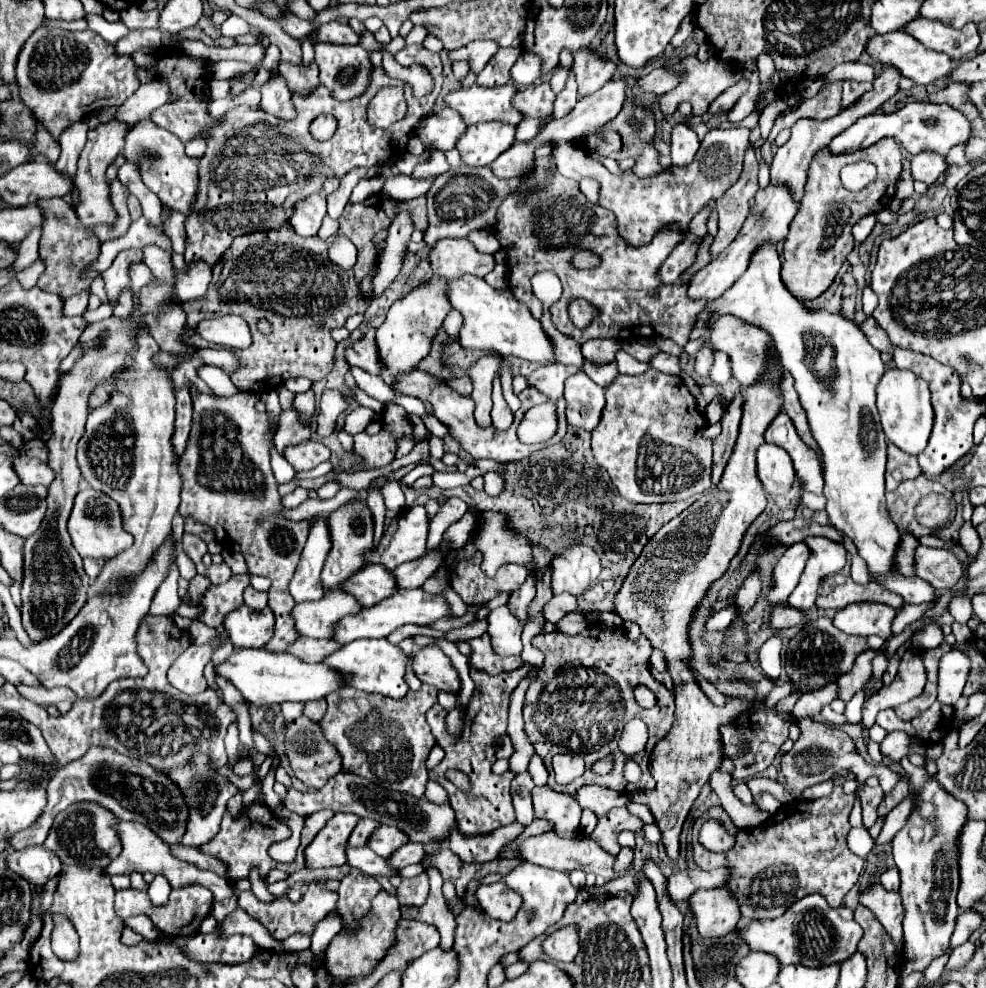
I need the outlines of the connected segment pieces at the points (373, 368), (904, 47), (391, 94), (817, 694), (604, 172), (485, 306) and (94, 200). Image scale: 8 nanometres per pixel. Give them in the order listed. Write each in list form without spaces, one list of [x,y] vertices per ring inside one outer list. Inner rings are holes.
[[[374,327],[346,351],[346,361],[350,365],[356,365],[368,371],[370,375],[380,373],[380,355],[376,355],[376,329]]]
[[[904,31],[872,37],[870,43],[866,45],[866,53],[870,53],[876,61],[898,67],[900,73],[904,77],[912,79],[916,85],[930,85],[930,83],[946,77],[952,69],[952,59],[948,59],[948,55],[940,55],[940,53],[924,47],[922,43],[916,43],[916,39],[912,39],[912,35],[908,35]]]
[[[400,87],[382,89],[368,105],[368,121],[374,127],[388,127],[394,121],[402,119],[404,113],[406,113],[406,101],[404,91]]]
[[[830,683],[828,687],[820,687],[820,689],[814,689],[814,691],[802,695],[798,699],[798,703],[794,705],[794,709],[792,709],[794,719],[818,715],[824,705],[832,703],[838,697],[838,691],[840,691],[840,687],[836,683]]]
[[[742,127],[712,129],[702,139],[698,153],[688,167],[666,167],[660,175],[652,179],[638,179],[636,175],[632,175],[632,171],[626,171],[620,179],[612,175],[602,163],[586,157],[582,149],[572,147],[570,141],[554,143],[552,153],[556,157],[556,167],[560,175],[574,181],[590,177],[600,183],[598,203],[616,215],[620,237],[632,247],[642,247],[648,245],[652,237],[658,233],[658,229],[662,229],[664,225],[676,223],[684,231],[688,231],[690,219],[706,205],[706,201],[718,199],[720,195],[724,195],[726,189],[730,189],[738,181],[742,173],[744,151],[750,145],[748,133],[750,131]]]
[[[464,275],[458,281],[448,283],[448,297],[452,307],[464,315],[464,325],[460,329],[462,347],[484,353],[498,353],[502,357],[520,357],[540,365],[556,361],[554,343],[544,333],[540,319],[532,317],[528,307],[524,307],[524,303],[520,303],[508,287],[494,289],[480,277]]]
[[[112,119],[104,125],[98,125],[96,129],[88,131],[88,141],[78,157],[78,171],[76,171],[76,179],[74,179],[74,185],[78,187],[78,193],[80,193],[80,203],[76,207],[76,213],[86,227],[88,225],[90,227],[114,225],[118,219],[118,215],[112,207],[112,201],[110,201],[110,185],[106,183],[106,169],[116,159],[116,155],[124,149],[124,139],[130,129],[132,129],[132,125]]]

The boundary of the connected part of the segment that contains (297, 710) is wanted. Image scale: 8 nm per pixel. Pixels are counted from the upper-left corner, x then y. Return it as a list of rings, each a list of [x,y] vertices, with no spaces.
[[[284,702],[282,704],[282,715],[286,717],[286,722],[292,722],[303,714],[304,703]]]

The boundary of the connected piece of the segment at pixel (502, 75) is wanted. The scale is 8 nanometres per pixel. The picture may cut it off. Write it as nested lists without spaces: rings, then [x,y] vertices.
[[[500,47],[483,71],[477,75],[477,84],[484,87],[502,86],[512,79],[510,69],[520,51],[510,47]]]

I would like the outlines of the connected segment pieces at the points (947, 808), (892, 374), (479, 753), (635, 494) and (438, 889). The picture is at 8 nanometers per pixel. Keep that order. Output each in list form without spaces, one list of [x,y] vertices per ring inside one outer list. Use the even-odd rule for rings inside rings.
[[[907,756],[901,759],[900,764],[910,775],[914,789],[920,791],[920,799],[912,811],[912,817],[892,839],[892,855],[900,871],[900,895],[906,909],[902,965],[910,963],[912,971],[926,971],[926,967],[938,959],[936,955],[940,951],[940,955],[946,953],[946,935],[950,947],[950,937],[958,917],[956,893],[960,879],[956,865],[958,853],[954,843],[966,821],[966,805],[948,795],[934,779],[930,779],[924,767],[914,767]]]
[[[888,369],[884,377],[878,383],[876,389],[876,407],[882,419],[882,429],[886,433],[886,439],[900,447],[902,451],[908,451],[908,455],[918,455],[928,445],[930,433],[932,433],[932,393],[928,391],[928,383],[914,375],[912,371],[904,369]]]
[[[524,665],[522,669],[510,671],[510,673],[502,673],[498,677],[490,677],[482,671],[470,669],[470,677],[476,683],[472,701],[464,713],[464,729],[460,739],[450,739],[444,727],[444,717],[446,711],[440,705],[434,705],[428,713],[426,713],[426,721],[432,727],[432,733],[436,737],[436,743],[446,751],[446,757],[440,761],[438,767],[434,767],[430,771],[430,777],[434,781],[438,781],[450,795],[452,799],[452,809],[456,811],[456,821],[462,833],[466,835],[482,835],[488,831],[494,831],[502,825],[508,825],[512,821],[516,821],[514,815],[514,807],[512,807],[512,797],[510,797],[510,781],[514,779],[515,773],[508,770],[503,775],[494,775],[492,773],[492,765],[496,761],[494,757],[494,749],[492,749],[492,741],[494,737],[506,733],[506,725],[508,725],[508,703],[510,703],[510,693],[514,691],[514,687],[518,685],[518,681],[526,675],[528,665]],[[448,769],[460,769],[470,777],[470,791],[462,793],[458,791],[454,785],[450,785],[444,779],[444,773]]]
[[[648,369],[638,377],[618,375],[606,387],[606,407],[598,427],[592,431],[592,451],[598,465],[608,471],[624,499],[632,503],[670,503],[704,493],[712,487],[712,441],[702,437],[706,419],[690,409],[698,409],[696,399],[682,379],[664,375],[656,369]]]
[[[428,867],[426,869],[428,877],[430,877],[430,893],[424,905],[420,907],[404,907],[401,906],[401,917],[418,917],[420,921],[432,923],[438,927],[440,937],[442,937],[442,949],[452,949],[454,943],[454,929],[456,929],[456,919],[454,913],[448,911],[448,903],[442,895],[442,875],[440,871],[436,871],[436,867]],[[406,909],[406,911],[404,911]]]

